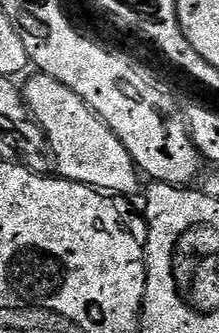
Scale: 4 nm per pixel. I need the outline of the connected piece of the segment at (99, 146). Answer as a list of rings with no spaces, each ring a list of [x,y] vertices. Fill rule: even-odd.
[[[41,72],[35,73],[33,76],[35,78],[28,79],[26,86],[24,85],[26,108],[30,117],[44,132],[46,145],[52,155],[52,166],[54,162],[55,168],[58,169],[55,170],[57,177],[67,178],[70,182],[79,182],[111,196],[136,193],[140,171],[135,166],[128,148],[124,148],[124,144],[120,144],[120,140],[116,140],[116,136],[110,131],[108,124],[104,124],[104,120],[98,118],[97,112],[88,108],[88,104],[84,104],[84,100],[80,100],[80,96],[76,96],[76,92],[72,92],[72,88],[64,88],[64,84],[52,80],[52,76]]]

